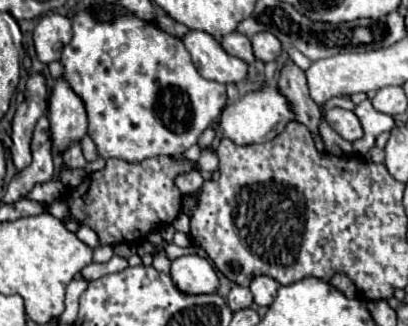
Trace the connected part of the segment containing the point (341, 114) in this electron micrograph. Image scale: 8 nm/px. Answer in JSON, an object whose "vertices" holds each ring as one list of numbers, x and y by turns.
{"vertices":[[334,107,328,111,328,123,330,127,342,135,342,139,346,141,356,141,356,139,362,139,362,127,360,127,360,121,358,117,348,111,348,109,340,109,340,107]]}

